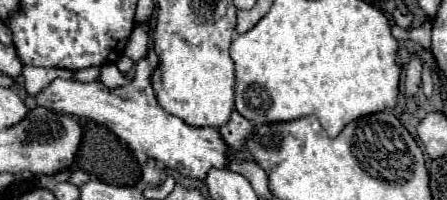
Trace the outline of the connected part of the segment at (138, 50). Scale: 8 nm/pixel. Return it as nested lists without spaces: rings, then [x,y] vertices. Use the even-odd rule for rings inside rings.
[[[140,22],[134,26],[134,32],[132,32],[128,46],[126,46],[126,52],[124,52],[132,60],[140,60],[140,58],[148,56],[148,38],[150,38],[148,28],[150,28],[148,22]]]

